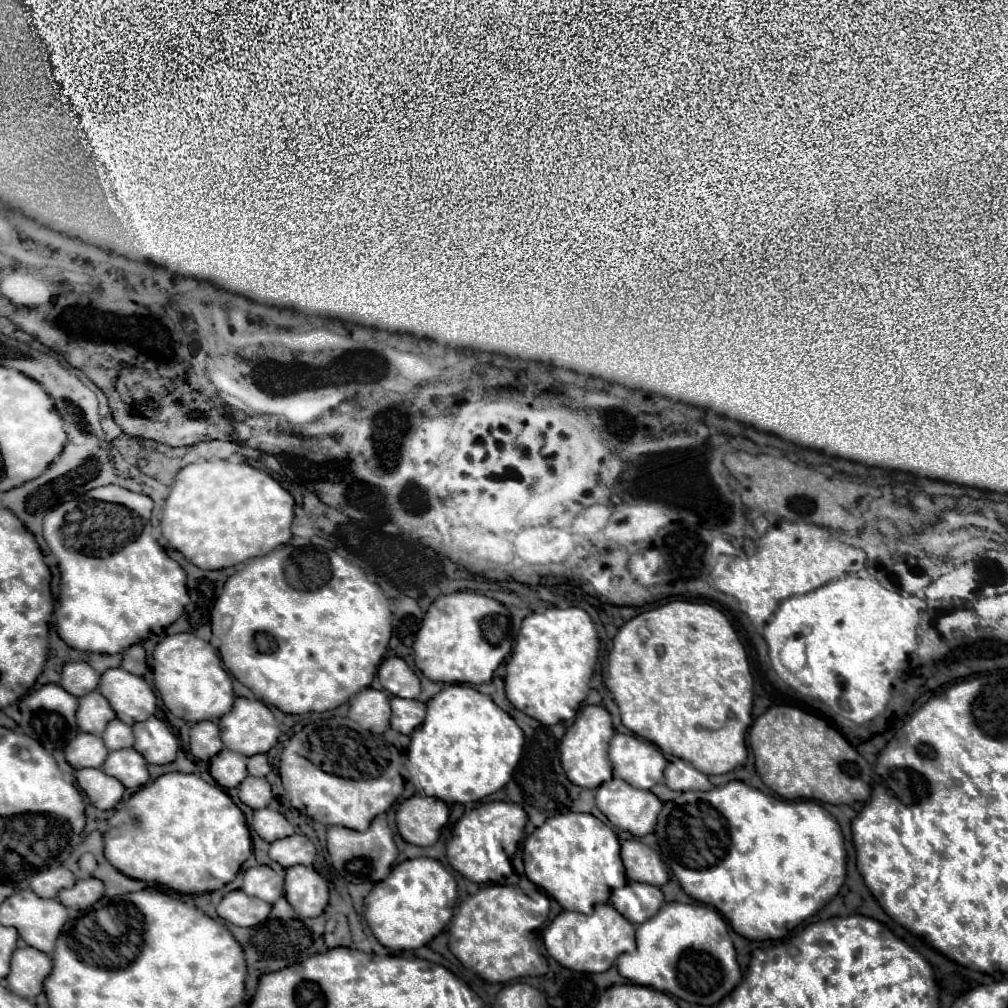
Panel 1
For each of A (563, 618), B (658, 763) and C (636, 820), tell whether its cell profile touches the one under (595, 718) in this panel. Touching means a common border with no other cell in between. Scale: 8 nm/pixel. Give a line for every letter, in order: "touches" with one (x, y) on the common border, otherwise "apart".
A: touches (576, 714)
B: touches (608, 755)
C: touches (603, 783)

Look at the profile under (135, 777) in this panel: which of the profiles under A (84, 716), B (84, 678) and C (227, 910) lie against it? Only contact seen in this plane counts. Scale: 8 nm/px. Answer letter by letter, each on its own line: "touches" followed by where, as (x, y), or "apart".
A: apart
B: apart
C: apart

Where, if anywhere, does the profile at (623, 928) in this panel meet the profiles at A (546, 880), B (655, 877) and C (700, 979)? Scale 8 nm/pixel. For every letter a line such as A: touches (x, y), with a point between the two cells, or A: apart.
A: touches (585, 913)
B: apart
C: touches (629, 952)

